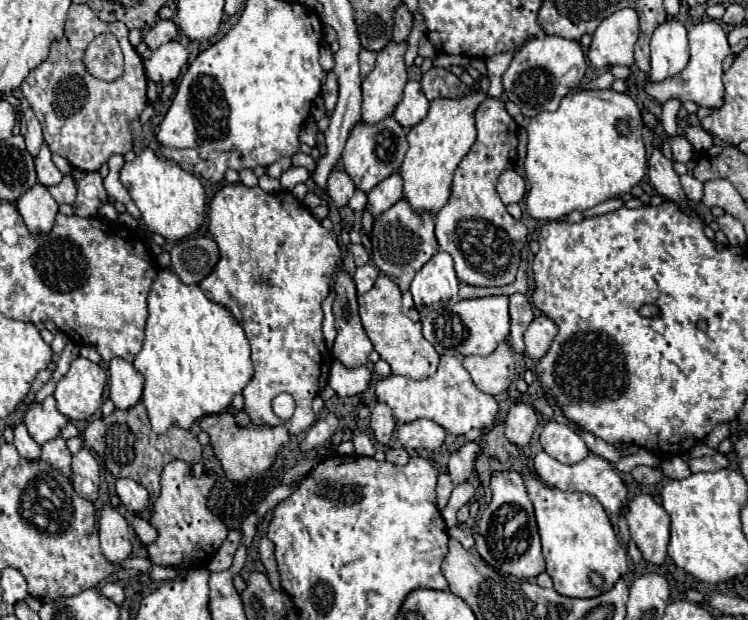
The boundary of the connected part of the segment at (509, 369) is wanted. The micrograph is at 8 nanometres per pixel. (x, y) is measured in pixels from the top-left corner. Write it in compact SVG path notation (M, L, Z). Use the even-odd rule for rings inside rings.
M504 342L490 356L466 356L464 368L470 372L476 388L492 396L502 394L516 380L512 350Z

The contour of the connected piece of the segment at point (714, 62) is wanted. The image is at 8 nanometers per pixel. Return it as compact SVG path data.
M704 18L700 20L698 24L694 24L690 30L688 30L688 42L690 42L690 62L688 66L664 80L664 82L658 82L658 84L652 84L652 82L644 82L644 90L654 98L658 100L660 104L664 104L668 98L678 98L680 102L684 100L692 100L692 102L698 102L700 106L706 106L706 108L722 108L724 104L724 84L722 84L722 62L724 58L732 52L730 50L730 44L726 40L726 32L722 30L722 24L716 22L716 20L710 20L710 18Z

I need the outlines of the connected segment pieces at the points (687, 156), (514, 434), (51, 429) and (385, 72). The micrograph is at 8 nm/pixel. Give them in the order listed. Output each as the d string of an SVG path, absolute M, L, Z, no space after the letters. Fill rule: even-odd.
M676 136L672 138L672 154L676 162L688 164L692 160L692 144L684 136Z
M516 402L506 418L506 438L516 446L526 446L532 440L534 428L538 424L538 414L532 406Z
M48 396L44 402L26 410L24 424L28 434L42 446L44 442L60 436L60 430L68 424L68 418L56 410L54 396Z
M390 42L378 52L376 68L362 82L362 122L378 124L384 116L392 116L396 104L402 100L408 82L404 64L406 42Z

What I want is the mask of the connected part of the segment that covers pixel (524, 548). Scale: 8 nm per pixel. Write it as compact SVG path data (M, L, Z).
M502 470L494 472L490 478L492 500L480 514L474 538L478 554L498 572L514 574L516 578L536 578L544 572L544 558L540 552L540 536L534 520L534 508L526 492L526 484L520 472Z

